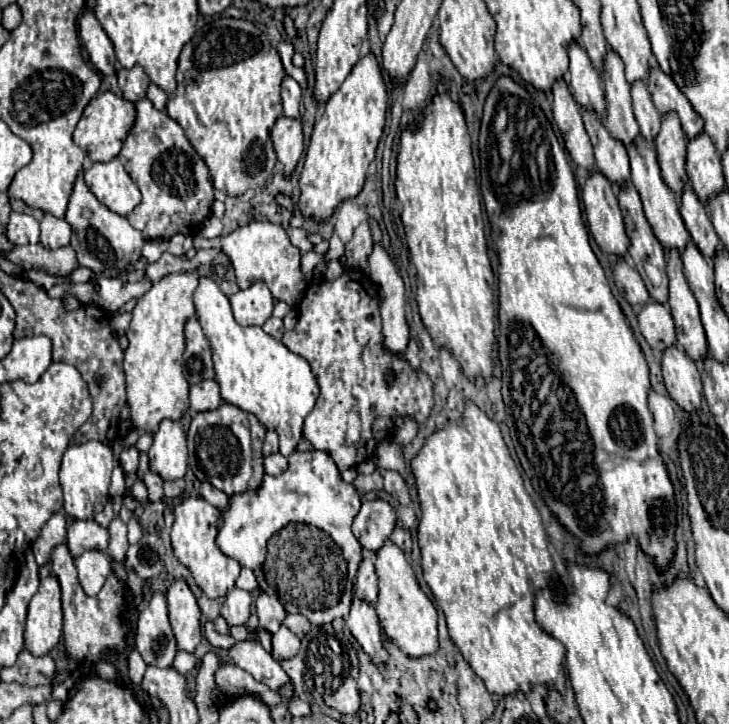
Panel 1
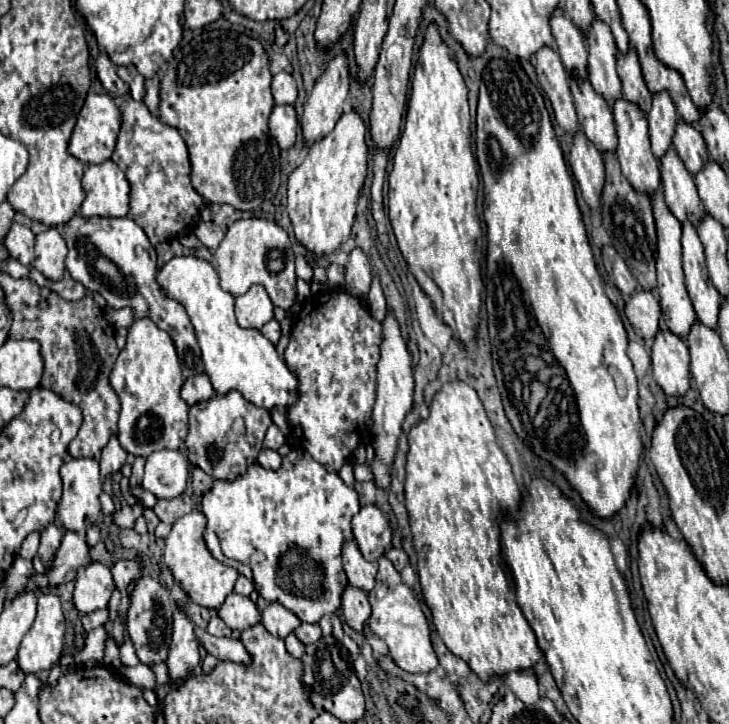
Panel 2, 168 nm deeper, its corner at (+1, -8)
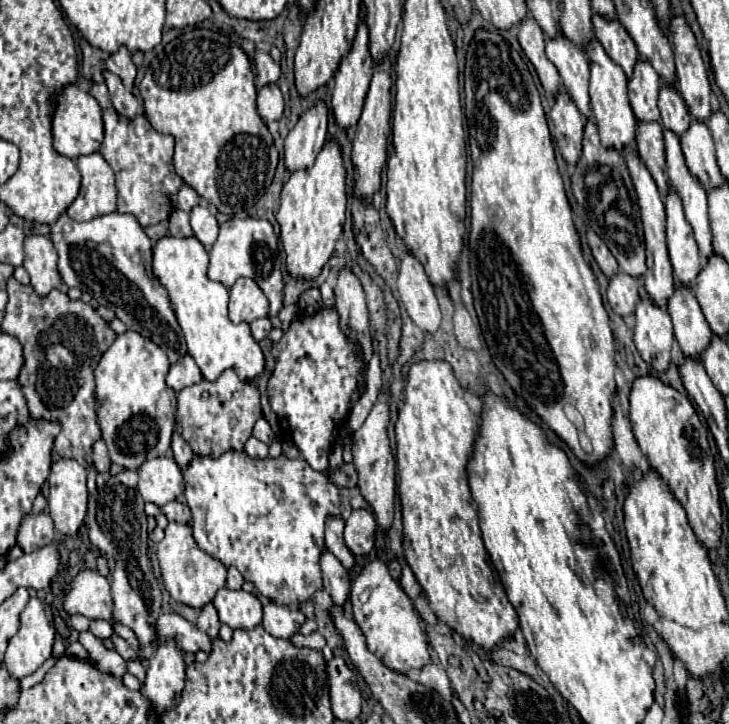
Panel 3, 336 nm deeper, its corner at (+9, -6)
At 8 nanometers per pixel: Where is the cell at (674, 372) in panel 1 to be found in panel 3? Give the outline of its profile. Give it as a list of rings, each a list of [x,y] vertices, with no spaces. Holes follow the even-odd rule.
[[[641,295],[635,307],[633,341],[643,361],[657,373],[663,373],[671,361],[673,325],[665,307],[653,303],[649,295]]]

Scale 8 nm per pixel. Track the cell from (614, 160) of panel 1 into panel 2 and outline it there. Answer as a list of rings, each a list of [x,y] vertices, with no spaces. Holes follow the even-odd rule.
[[[573,79],[571,93],[585,137],[597,147],[597,151],[615,153],[617,135],[613,131],[613,113],[607,101],[593,91],[587,79]]]

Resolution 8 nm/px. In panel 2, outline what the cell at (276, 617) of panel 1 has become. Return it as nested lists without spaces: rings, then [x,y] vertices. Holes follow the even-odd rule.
[[[269,603],[263,611],[261,611],[261,623],[265,625],[265,629],[273,635],[273,637],[281,637],[285,639],[301,621],[287,611],[283,605],[279,603]]]

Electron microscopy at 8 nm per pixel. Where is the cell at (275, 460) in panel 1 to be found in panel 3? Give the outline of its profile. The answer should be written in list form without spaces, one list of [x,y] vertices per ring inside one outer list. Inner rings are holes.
[[[249,437],[247,439],[247,443],[245,443],[245,453],[249,455],[249,457],[259,457],[259,459],[263,459],[263,457],[267,457],[267,445],[265,443],[261,443],[259,439],[255,439],[255,437]]]

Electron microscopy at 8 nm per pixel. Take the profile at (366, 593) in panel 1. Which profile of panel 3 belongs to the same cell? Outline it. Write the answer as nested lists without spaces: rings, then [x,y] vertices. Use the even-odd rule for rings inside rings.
[[[327,517],[327,521],[325,521],[325,547],[343,563],[343,567],[351,569],[355,559],[349,553],[347,545],[343,543],[343,525],[345,525],[345,521],[341,517]]]

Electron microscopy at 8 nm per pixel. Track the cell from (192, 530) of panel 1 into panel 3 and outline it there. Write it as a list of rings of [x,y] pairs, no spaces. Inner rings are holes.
[[[171,521],[165,529],[163,541],[157,545],[157,557],[159,557],[165,589],[169,591],[169,595],[175,601],[179,601],[183,605],[201,609],[203,605],[213,601],[215,593],[221,587],[225,587],[227,567],[197,547],[193,533],[191,533],[191,525],[177,525],[175,521]]]

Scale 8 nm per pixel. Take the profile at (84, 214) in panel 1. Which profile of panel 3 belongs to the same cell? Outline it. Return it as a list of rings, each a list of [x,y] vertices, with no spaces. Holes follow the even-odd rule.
[[[63,213],[51,225],[49,237],[59,253],[61,279],[69,287],[79,287],[81,291],[87,291],[89,287],[93,297],[101,305],[113,309],[131,331],[157,343],[171,363],[187,353],[181,327],[169,307],[167,291],[151,273],[151,239],[133,215],[109,213],[79,223]]]

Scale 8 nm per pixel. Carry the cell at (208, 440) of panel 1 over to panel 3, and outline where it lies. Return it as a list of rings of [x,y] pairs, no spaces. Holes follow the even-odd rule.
[[[225,369],[215,381],[201,379],[177,395],[177,431],[197,455],[219,457],[227,449],[241,451],[257,417],[261,417],[259,391],[253,383],[241,381],[233,369]]]

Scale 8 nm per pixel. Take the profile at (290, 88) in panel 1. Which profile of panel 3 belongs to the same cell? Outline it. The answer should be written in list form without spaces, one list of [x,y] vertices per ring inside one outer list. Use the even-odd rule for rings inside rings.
[[[255,47],[255,69],[257,69],[257,81],[259,85],[265,85],[265,83],[275,83],[279,79],[279,65],[271,59],[269,53],[261,51],[259,47]]]

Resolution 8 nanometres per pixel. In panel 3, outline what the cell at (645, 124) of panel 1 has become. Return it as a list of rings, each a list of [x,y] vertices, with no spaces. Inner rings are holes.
[[[595,13],[593,15],[593,27],[595,35],[605,45],[605,51],[617,65],[625,69],[625,75],[633,73],[633,61],[637,59],[637,45],[627,33],[627,29],[617,21],[617,19],[605,19],[603,15]]]

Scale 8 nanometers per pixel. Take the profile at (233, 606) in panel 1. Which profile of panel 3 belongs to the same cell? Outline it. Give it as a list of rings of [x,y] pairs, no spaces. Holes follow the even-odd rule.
[[[223,587],[217,591],[213,605],[219,613],[221,623],[229,625],[231,629],[253,629],[261,625],[263,605],[253,593]]]

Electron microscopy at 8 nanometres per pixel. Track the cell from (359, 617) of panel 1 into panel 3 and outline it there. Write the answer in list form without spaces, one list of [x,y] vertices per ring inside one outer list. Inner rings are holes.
[[[323,549],[321,553],[321,573],[323,573],[323,587],[325,591],[331,593],[333,603],[343,605],[351,589],[351,579],[347,569],[329,549]]]

